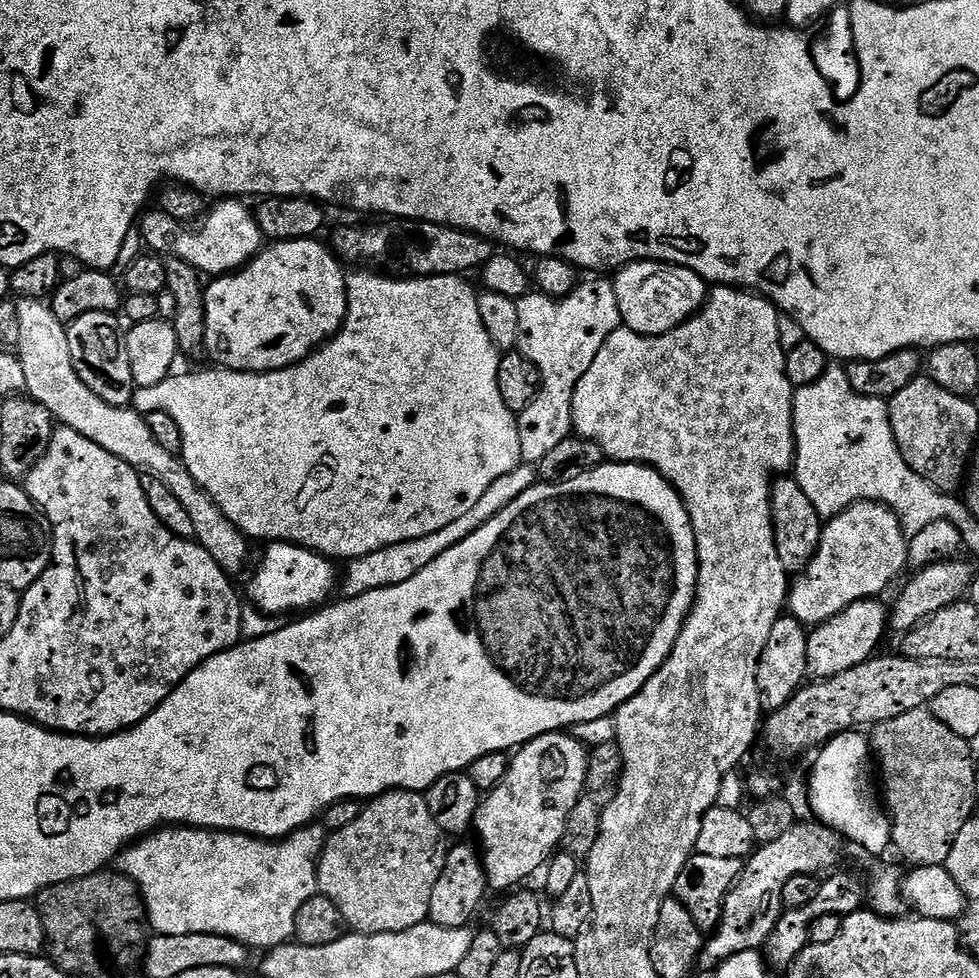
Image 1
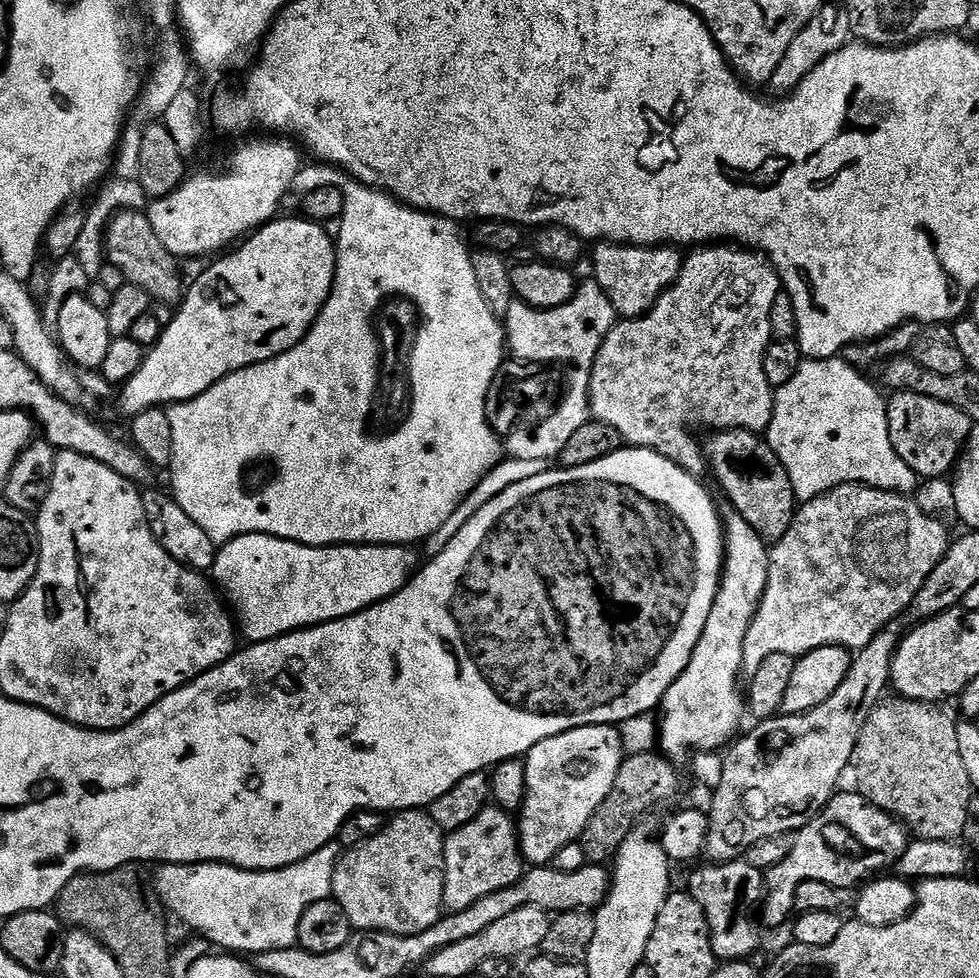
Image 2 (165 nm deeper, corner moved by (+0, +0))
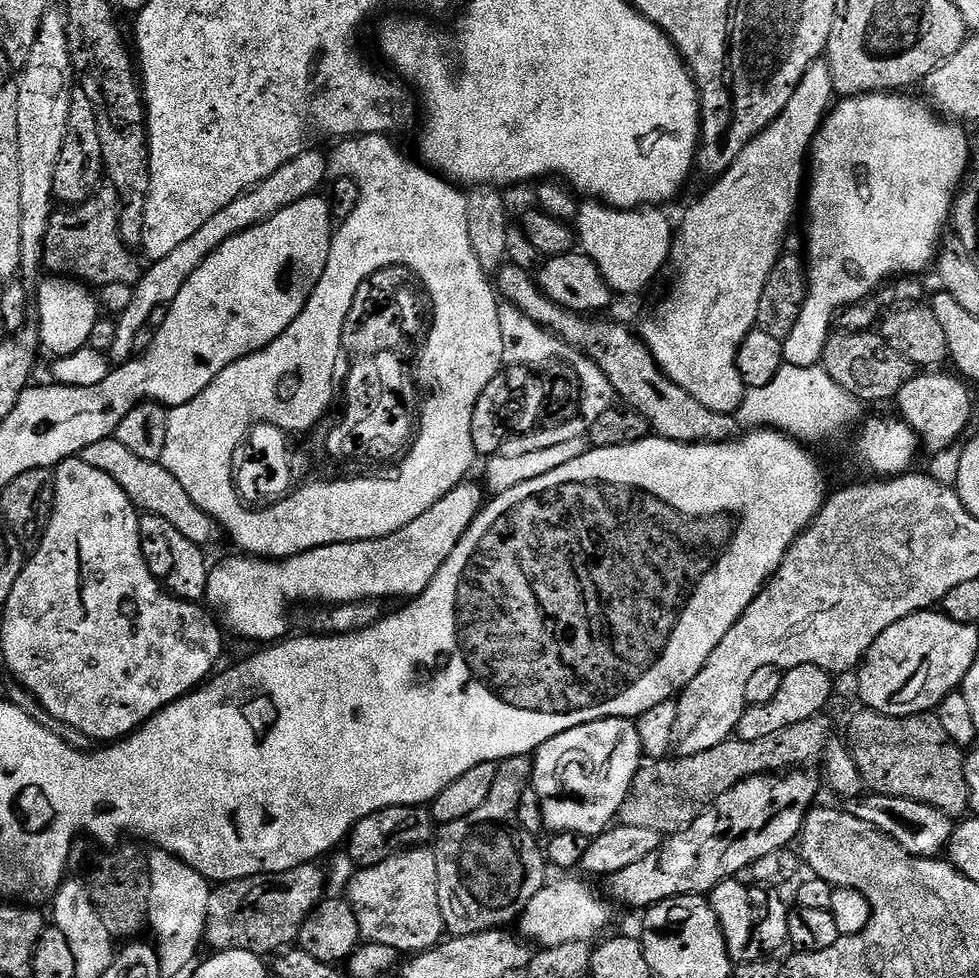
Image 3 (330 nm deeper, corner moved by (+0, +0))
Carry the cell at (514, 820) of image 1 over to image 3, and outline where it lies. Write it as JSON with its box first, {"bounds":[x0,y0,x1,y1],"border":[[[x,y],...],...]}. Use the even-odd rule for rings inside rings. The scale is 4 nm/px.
{"bounds":[531,716,642,837],"border":[[[612,716],[608,720],[595,720],[574,730],[566,730],[550,742],[546,742],[534,753],[531,787],[536,789],[542,802],[542,818],[545,829],[557,832],[573,832],[586,837],[601,836],[613,827],[622,810],[622,802],[630,794],[630,786],[642,767],[642,749],[635,723],[631,719],[619,720]]]}

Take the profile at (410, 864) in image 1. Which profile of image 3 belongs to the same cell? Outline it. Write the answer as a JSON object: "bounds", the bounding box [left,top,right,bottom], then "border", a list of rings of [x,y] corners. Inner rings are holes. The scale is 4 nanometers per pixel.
{"bounds":[346,847,445,954],"border":[[[431,847],[409,848],[383,860],[378,866],[359,869],[348,884],[346,899],[358,918],[360,935],[367,943],[390,946],[398,954],[415,954],[429,952],[445,939],[442,906],[438,906],[438,862]]]}

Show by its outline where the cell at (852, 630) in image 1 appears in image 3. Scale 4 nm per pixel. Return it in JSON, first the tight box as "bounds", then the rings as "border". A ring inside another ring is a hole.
{"bounds":[735,664,834,742],"border":[[[803,664],[787,669],[778,694],[774,694],[770,702],[745,707],[735,735],[746,742],[762,742],[762,738],[777,736],[790,726],[798,726],[798,722],[806,722],[821,715],[825,711],[824,707],[832,700],[832,680],[834,680],[833,673],[822,670],[822,666]]]}

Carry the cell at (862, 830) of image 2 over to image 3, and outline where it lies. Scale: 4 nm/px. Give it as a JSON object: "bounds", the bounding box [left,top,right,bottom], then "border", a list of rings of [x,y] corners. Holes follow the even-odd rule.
{"bounds":[846,794,954,857],"border":[[[861,794],[847,801],[846,810],[854,818],[872,824],[885,836],[892,837],[902,850],[906,850],[912,856],[939,857],[947,849],[954,829],[953,817],[947,816],[942,810],[926,802],[914,802],[910,798]]]}

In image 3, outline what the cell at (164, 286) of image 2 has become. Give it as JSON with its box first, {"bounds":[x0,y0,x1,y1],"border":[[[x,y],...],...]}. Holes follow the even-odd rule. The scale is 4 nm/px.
{"bounds":[44,194,142,286],"border":[[[97,194],[83,206],[53,211],[44,239],[44,268],[49,273],[75,278],[92,286],[105,284],[136,285],[142,264],[135,260],[133,249],[120,237],[120,199],[115,194]]]}

